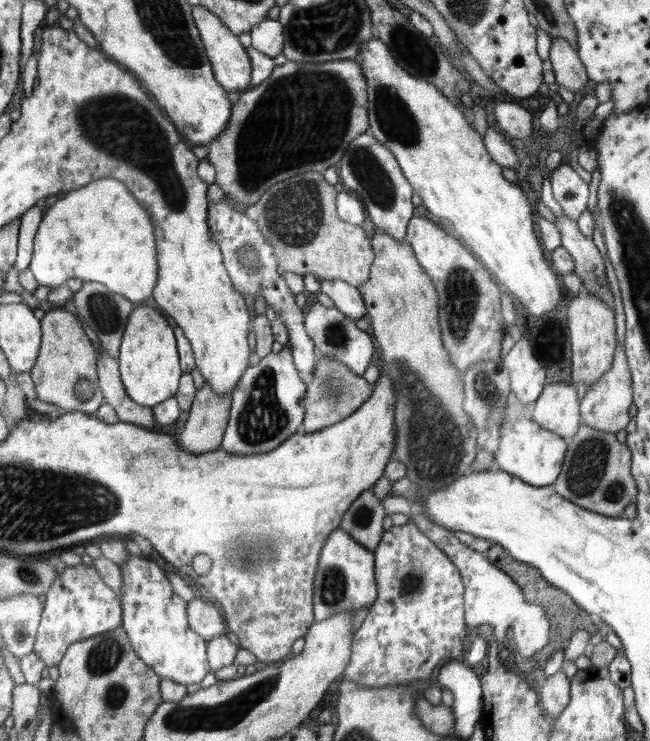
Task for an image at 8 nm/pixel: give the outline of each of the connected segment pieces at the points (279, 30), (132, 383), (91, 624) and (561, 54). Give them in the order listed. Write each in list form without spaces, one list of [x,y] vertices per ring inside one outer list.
[[[267,18],[260,21],[250,30],[251,45],[266,56],[274,58],[284,48],[283,30],[284,27],[278,20]]]
[[[140,306],[128,318],[119,348],[119,374],[127,395],[136,403],[153,407],[175,396],[183,373],[174,328],[159,310]]]
[[[84,562],[67,566],[64,572],[56,575],[46,593],[33,653],[47,667],[57,666],[70,644],[114,630],[121,624],[122,607],[119,597],[110,586],[104,584],[98,571]]]
[[[552,39],[549,59],[554,69],[555,86],[560,85],[574,93],[587,88],[586,84],[591,78],[576,49],[567,40]]]

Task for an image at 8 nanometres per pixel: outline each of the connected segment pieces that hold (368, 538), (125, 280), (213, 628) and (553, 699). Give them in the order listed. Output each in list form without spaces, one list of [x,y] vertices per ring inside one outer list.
[[[368,489],[360,493],[348,507],[339,528],[348,532],[358,544],[374,552],[385,531],[382,527],[385,516],[381,500],[374,495],[372,489]]]
[[[101,178],[78,190],[67,191],[64,198],[46,211],[34,236],[34,254],[29,266],[39,285],[52,289],[72,278],[92,281],[124,296],[132,304],[153,297],[158,268],[155,228],[150,216],[126,185],[114,178]]]
[[[197,595],[187,602],[186,614],[190,628],[207,641],[224,635],[223,612],[205,595]]]
[[[564,670],[545,678],[544,682],[537,688],[541,692],[544,713],[552,720],[560,716],[570,702],[570,680],[566,677]]]

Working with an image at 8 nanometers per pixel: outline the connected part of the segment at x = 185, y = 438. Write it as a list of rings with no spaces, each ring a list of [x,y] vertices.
[[[207,383],[196,390],[187,423],[182,433],[174,435],[180,448],[192,453],[218,450],[229,421],[231,402],[230,394],[220,396]]]

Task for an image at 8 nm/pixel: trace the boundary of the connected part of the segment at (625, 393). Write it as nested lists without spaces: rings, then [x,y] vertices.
[[[617,342],[614,359],[608,371],[587,388],[586,395],[580,401],[581,422],[596,430],[616,434],[630,422],[633,415],[633,392],[631,373],[627,363],[625,349]]]

